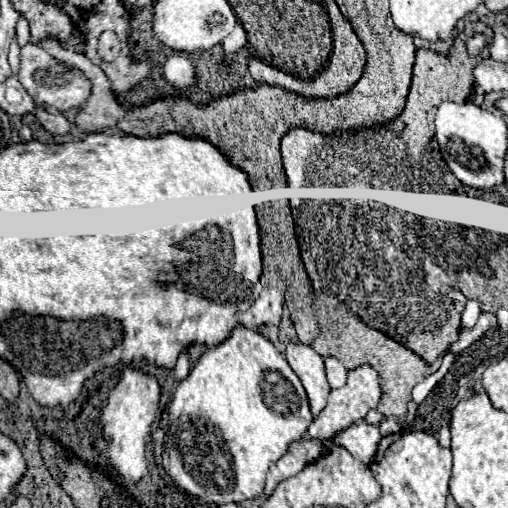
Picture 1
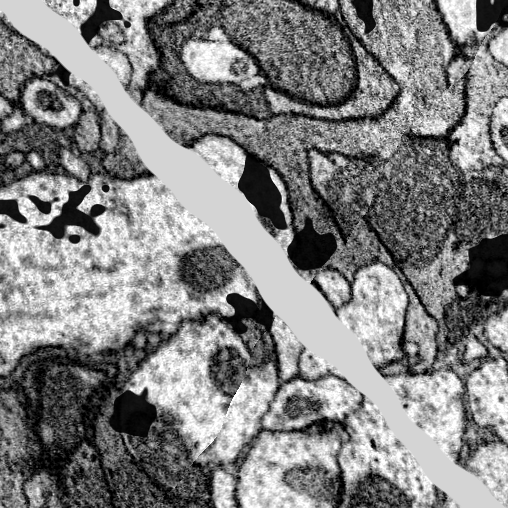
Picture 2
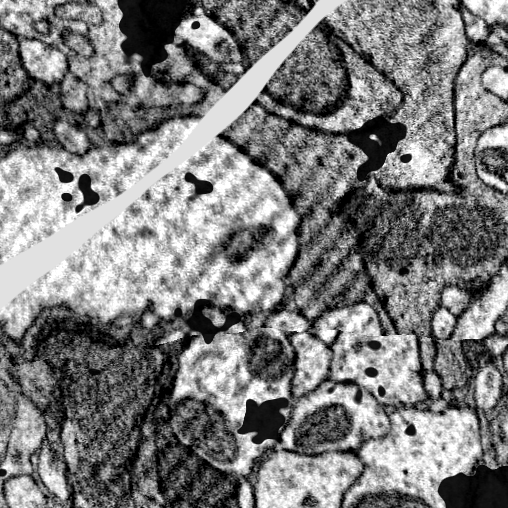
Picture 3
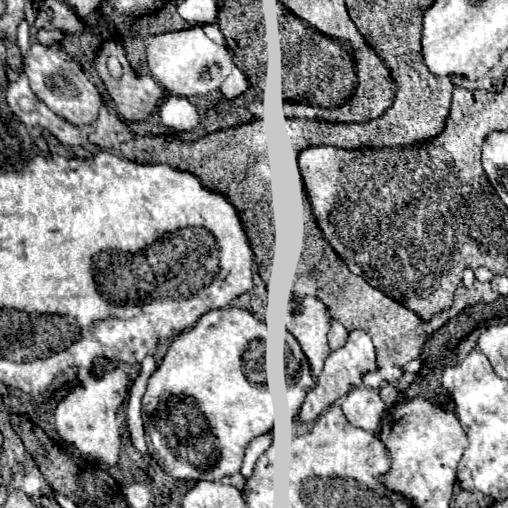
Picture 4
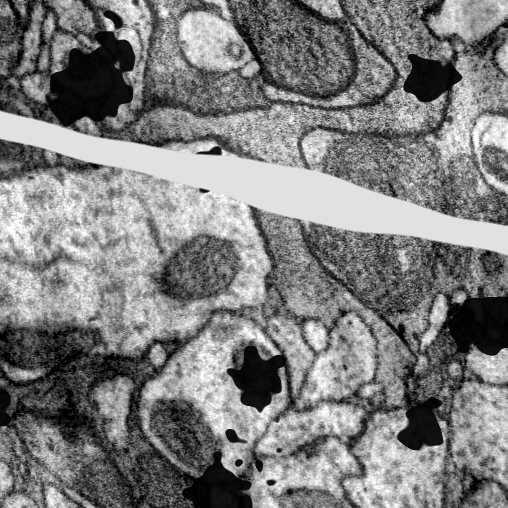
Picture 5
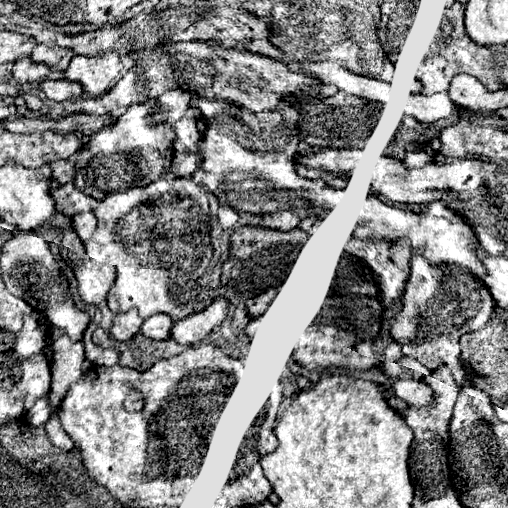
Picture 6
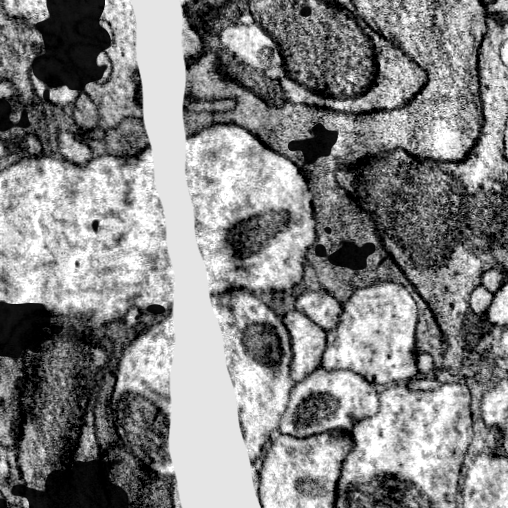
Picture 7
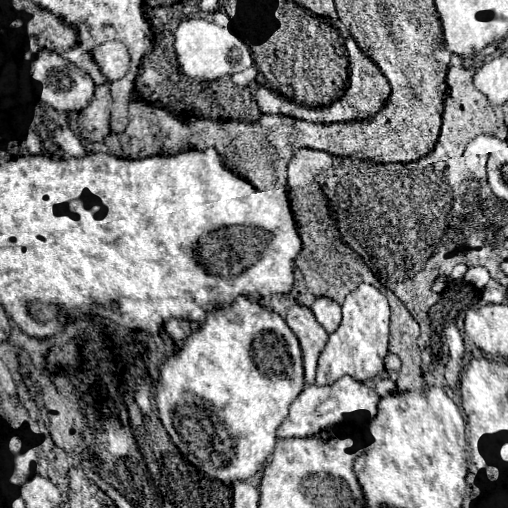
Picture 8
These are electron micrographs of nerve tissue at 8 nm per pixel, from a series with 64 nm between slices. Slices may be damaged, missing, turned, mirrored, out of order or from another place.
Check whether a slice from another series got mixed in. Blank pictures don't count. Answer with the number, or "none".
6

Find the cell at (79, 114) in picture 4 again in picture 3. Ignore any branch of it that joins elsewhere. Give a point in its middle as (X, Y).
(49, 65)

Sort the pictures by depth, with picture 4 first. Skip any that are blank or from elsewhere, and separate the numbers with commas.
4, 1, 5, 8, 2, 7, 3

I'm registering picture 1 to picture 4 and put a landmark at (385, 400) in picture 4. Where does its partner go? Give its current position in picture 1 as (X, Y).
(383, 434)

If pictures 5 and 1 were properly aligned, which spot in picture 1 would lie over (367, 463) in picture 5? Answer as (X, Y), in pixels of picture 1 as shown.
(377, 483)

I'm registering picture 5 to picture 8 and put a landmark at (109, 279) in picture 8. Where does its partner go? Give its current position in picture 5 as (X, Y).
(95, 306)

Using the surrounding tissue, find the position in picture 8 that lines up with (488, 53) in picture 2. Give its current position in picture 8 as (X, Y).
(469, 81)

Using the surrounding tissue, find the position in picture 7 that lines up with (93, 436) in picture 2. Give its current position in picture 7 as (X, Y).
(86, 419)

